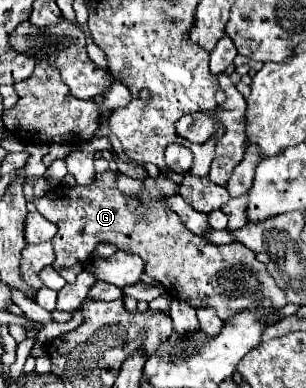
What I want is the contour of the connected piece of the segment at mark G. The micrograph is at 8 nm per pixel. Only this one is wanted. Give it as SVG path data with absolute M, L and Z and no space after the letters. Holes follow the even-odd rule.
M107 169L97 173L91 189L59 185L37 199L32 185L24 183L23 192L26 200L35 203L37 211L59 229L51 241L55 249L53 269L67 283L75 281L95 245L107 241L127 253L139 255L145 263L145 273L159 281L171 297L175 291L179 299L189 301L193 307L209 305L223 321L243 309L255 311L265 297L271 299L275 307L283 309L287 305L285 293L275 285L265 265L255 259L251 249L241 243L211 245L187 231L179 217L173 211L167 211L165 203L159 203L165 197L177 195L177 187L179 185L163 173L159 173L159 177L133 179L125 173ZM135 195L139 195L141 201L135 201Z

